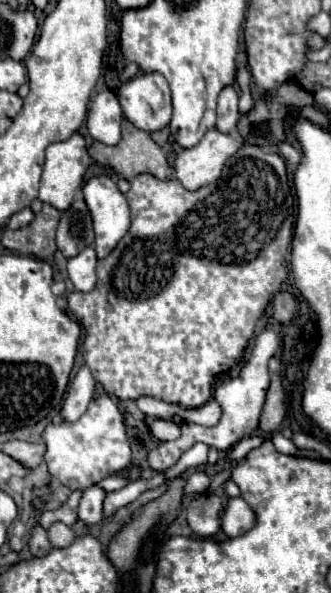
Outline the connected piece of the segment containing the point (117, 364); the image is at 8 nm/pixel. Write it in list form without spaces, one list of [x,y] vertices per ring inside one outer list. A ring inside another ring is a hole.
[[[242,145],[228,161],[226,167],[220,175],[220,179],[212,185],[200,187],[198,191],[186,191],[178,179],[170,179],[170,181],[160,181],[148,173],[138,175],[132,181],[130,191],[126,193],[128,205],[130,205],[130,217],[132,217],[132,225],[128,229],[128,233],[122,237],[122,241],[114,247],[114,251],[106,257],[98,261],[96,267],[96,275],[98,275],[98,283],[90,293],[82,293],[82,291],[74,291],[68,295],[68,305],[70,305],[70,313],[82,323],[86,337],[82,343],[82,355],[86,365],[90,367],[94,379],[104,387],[104,391],[108,395],[118,397],[120,401],[126,399],[140,399],[144,395],[166,401],[166,403],[176,403],[182,405],[186,409],[194,409],[194,407],[202,407],[208,399],[210,399],[210,389],[212,389],[212,377],[218,373],[228,371],[230,367],[234,367],[238,363],[238,359],[242,357],[252,333],[254,333],[254,325],[260,319],[266,303],[270,301],[270,297],[274,293],[280,291],[280,285],[286,281],[288,271],[286,271],[286,255],[288,255],[288,247],[292,243],[292,227],[294,227],[294,197],[292,197],[292,189],[286,177],[286,163],[284,157],[278,153],[266,153],[256,145]]]

